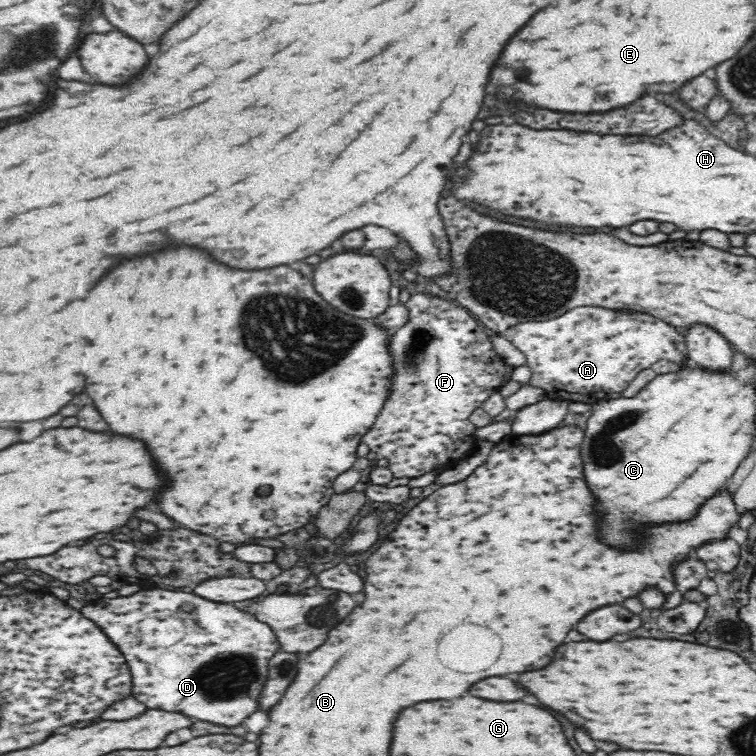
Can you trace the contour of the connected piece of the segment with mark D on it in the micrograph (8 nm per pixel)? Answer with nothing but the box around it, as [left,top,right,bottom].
[81,588,281,728]

